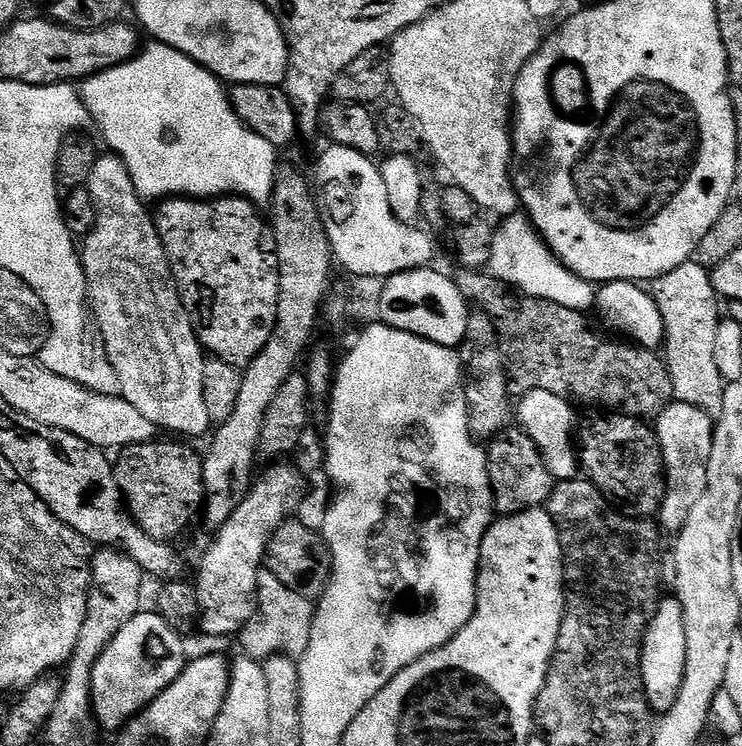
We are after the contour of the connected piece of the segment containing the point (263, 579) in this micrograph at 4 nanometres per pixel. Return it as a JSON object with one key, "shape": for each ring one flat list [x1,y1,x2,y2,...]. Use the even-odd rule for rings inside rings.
{"shape":[[260,571,256,587,256,613,238,634,238,641,244,647,241,648,243,655,261,662,272,656,304,656,306,646,310,646,315,617,313,601,302,598,302,594,294,594,294,590,290,590,290,586,284,585,279,578,274,578,272,572]]}

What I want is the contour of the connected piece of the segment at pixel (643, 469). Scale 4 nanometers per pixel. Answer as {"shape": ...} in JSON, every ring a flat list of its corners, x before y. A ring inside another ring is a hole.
{"shape":[[600,414,597,420,592,420,584,429,578,432,578,464,583,475,592,481,597,490,604,493,613,505,619,506,627,515,636,518,641,514,652,514,660,507,666,484,662,479,662,461,660,459,660,444,656,433,648,428,643,419,619,414]]}

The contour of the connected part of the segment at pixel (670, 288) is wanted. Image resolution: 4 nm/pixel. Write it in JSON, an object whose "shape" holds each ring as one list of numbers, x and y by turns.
{"shape":[[690,259,651,281,650,291,664,323,668,348,666,363,673,397,679,403,698,406,708,416,719,418,726,381,722,374,718,374,718,365,714,362,714,342,718,339,718,326,722,322,722,300,712,285,711,271]]}

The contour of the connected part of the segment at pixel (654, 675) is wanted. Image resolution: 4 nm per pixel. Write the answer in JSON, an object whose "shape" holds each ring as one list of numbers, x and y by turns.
{"shape":[[664,598,653,614,644,632,644,647,640,650,640,669,644,679,644,693,653,713,670,711,678,698,678,690,684,681,686,670,686,622,680,601]]}

